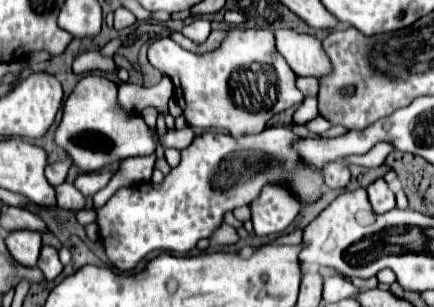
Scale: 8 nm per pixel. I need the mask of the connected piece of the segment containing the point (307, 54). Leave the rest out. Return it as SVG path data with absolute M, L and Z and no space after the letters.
M275 30L278 54L290 64L296 76L314 76L320 78L330 72L328 56L322 50L320 40L308 34L296 34L294 30Z

